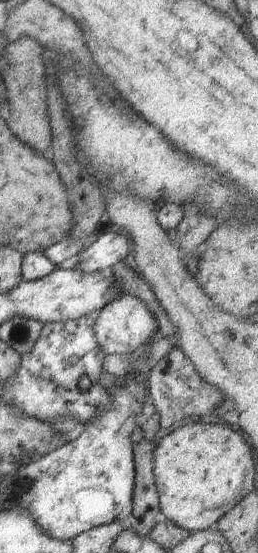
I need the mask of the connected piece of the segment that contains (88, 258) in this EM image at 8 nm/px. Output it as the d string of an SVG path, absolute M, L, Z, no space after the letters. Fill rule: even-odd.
M103 231L91 247L79 253L81 258L75 269L81 273L108 273L114 265L125 261L132 245L123 235Z

